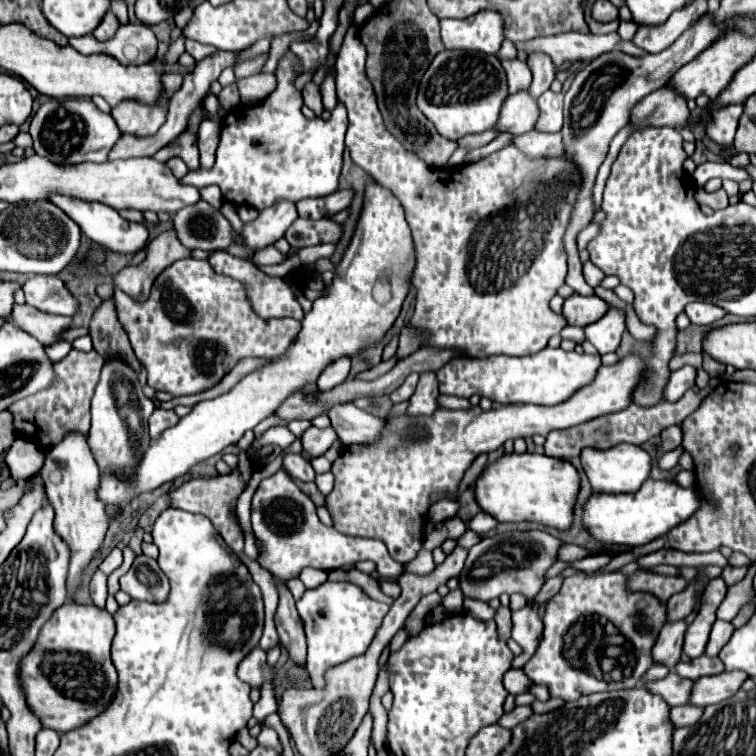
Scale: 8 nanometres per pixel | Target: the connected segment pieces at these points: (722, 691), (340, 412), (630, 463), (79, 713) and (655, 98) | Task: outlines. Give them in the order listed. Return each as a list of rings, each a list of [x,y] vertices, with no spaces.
[[[733,670],[733,672],[721,672],[715,676],[705,676],[699,678],[693,686],[693,694],[691,694],[691,704],[695,706],[709,706],[709,704],[719,704],[721,700],[727,700],[731,696],[737,694],[737,690],[741,688],[741,684],[747,680],[749,676],[741,670]]]
[[[333,404],[325,414],[345,446],[375,442],[385,424],[381,418],[357,408],[355,404]]]
[[[617,444],[617,448],[607,448],[605,452],[597,452],[597,448],[585,448],[585,452],[581,452],[579,458],[589,478],[589,484],[595,492],[609,492],[609,494],[635,492],[649,478],[651,470],[649,454],[633,444]]]
[[[67,602],[41,628],[41,636],[37,644],[29,650],[29,656],[21,660],[21,682],[25,684],[25,700],[33,714],[41,720],[43,728],[51,728],[57,732],[69,732],[99,716],[115,698],[117,688],[117,670],[111,662],[111,640],[115,636],[115,622],[107,610],[97,606],[81,606],[75,602]]]
[[[663,86],[649,96],[645,96],[631,112],[629,122],[635,126],[635,130],[645,126],[671,126],[677,128],[689,118],[687,100],[683,96],[677,96],[675,92],[669,92],[669,86]]]

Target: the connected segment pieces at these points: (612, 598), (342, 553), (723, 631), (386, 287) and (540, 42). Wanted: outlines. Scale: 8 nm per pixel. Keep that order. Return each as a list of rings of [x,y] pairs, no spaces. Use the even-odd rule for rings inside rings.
[[[617,572],[565,578],[559,594],[547,604],[545,632],[535,656],[523,668],[525,674],[567,702],[595,692],[635,688],[653,664],[651,648],[665,624],[665,604],[653,594],[629,592],[625,584],[627,576]]]
[[[281,468],[271,478],[263,480],[259,488],[253,494],[251,500],[251,526],[255,536],[265,544],[263,552],[259,554],[259,564],[269,570],[279,580],[289,580],[299,576],[301,568],[311,566],[319,570],[335,570],[335,568],[349,568],[359,560],[371,560],[375,562],[375,570],[381,576],[401,576],[403,566],[397,564],[385,544],[381,540],[371,538],[353,538],[337,532],[333,526],[325,526],[317,512],[315,504],[307,494],[303,494],[295,482],[287,476],[287,472]]]
[[[717,620],[713,624],[713,630],[711,630],[711,638],[709,638],[709,644],[707,644],[707,650],[705,654],[707,656],[717,656],[719,650],[727,644],[727,640],[731,638],[733,634],[733,624],[731,622],[725,622],[725,620]]]
[[[369,184],[355,236],[337,266],[333,284],[327,296],[315,300],[311,312],[305,314],[301,322],[303,328],[297,334],[295,344],[291,344],[275,362],[243,376],[231,392],[193,406],[193,410],[181,418],[177,426],[163,432],[157,442],[151,442],[141,464],[131,474],[101,478],[101,502],[123,506],[141,492],[151,492],[163,482],[171,482],[187,474],[197,462],[239,442],[247,430],[253,430],[261,420],[271,416],[287,396],[315,384],[317,376],[329,362],[341,356],[359,354],[367,344],[381,340],[401,312],[413,268],[415,250],[403,206],[389,190],[379,184]]]
[[[567,32],[567,34],[557,34],[557,36],[547,36],[547,38],[533,38],[529,42],[515,42],[515,48],[521,52],[545,52],[553,60],[555,66],[563,64],[565,60],[577,62],[589,62],[595,56],[601,56],[603,52],[615,50],[619,44],[619,36],[605,34],[579,34],[579,32]]]

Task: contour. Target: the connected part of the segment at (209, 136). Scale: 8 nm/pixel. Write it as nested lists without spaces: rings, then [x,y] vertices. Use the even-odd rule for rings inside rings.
[[[203,120],[197,136],[200,165],[210,169],[214,165],[215,153],[219,144],[219,126],[215,126],[211,120]]]

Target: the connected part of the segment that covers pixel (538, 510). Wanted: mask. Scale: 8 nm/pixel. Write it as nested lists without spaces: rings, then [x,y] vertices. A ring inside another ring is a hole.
[[[503,454],[499,460],[495,460],[493,464],[489,464],[481,476],[473,482],[473,494],[477,504],[481,506],[483,512],[491,514],[497,522],[525,522],[525,520],[533,520],[533,522],[541,522],[545,526],[553,526],[559,530],[565,530],[571,526],[573,520],[573,504],[579,492],[579,474],[573,468],[571,462],[561,460],[561,458],[551,458],[545,454]]]

